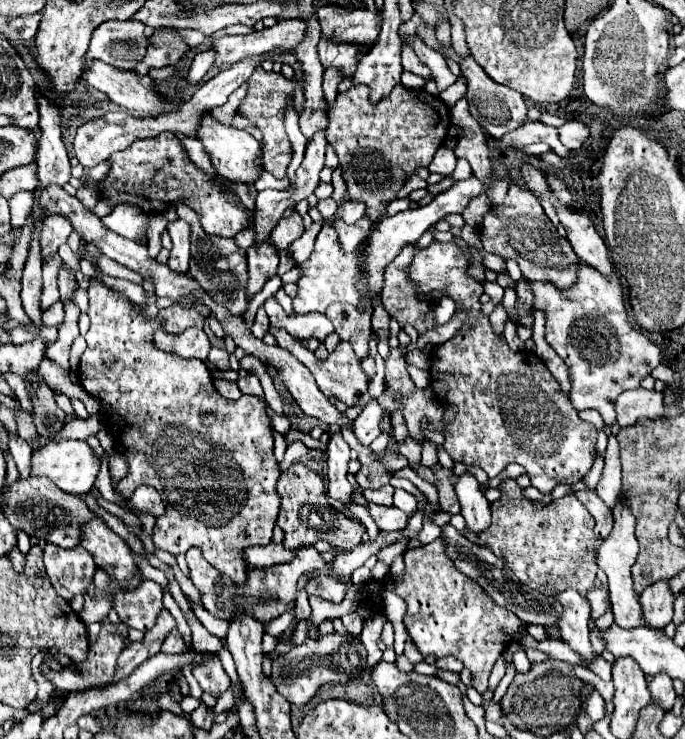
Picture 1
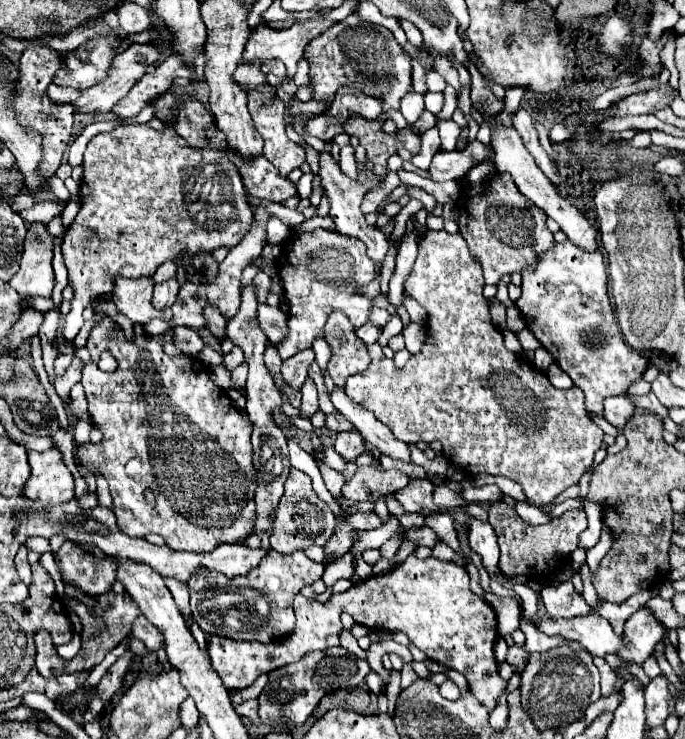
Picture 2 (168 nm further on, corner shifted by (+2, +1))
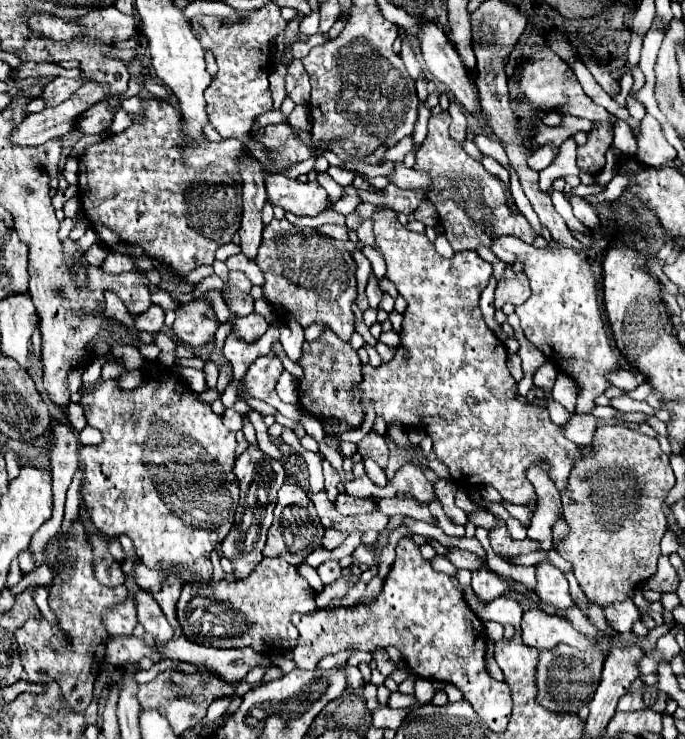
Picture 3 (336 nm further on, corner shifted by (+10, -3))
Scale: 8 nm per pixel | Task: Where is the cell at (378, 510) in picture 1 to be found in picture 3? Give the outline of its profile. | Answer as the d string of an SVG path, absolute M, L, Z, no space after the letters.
M327 528L327 530L325 530L325 536L323 536L323 542L321 542L321 548L333 550L333 548L337 548L345 538L347 538L347 532L341 532L341 530L335 530L335 528Z

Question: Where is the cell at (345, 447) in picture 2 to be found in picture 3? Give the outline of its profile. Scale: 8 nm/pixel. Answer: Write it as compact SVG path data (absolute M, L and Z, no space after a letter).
M323 460L323 476L325 476L325 494L331 502L335 502L337 494L339 494L339 486L341 486L341 478L337 474L337 470L327 462Z

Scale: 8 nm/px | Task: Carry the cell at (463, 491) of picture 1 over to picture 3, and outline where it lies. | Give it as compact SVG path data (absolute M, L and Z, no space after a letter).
M481 568L481 570L473 572L473 590L479 600L489 604L491 600L507 594L509 588L507 588L507 582L501 580L495 572Z

